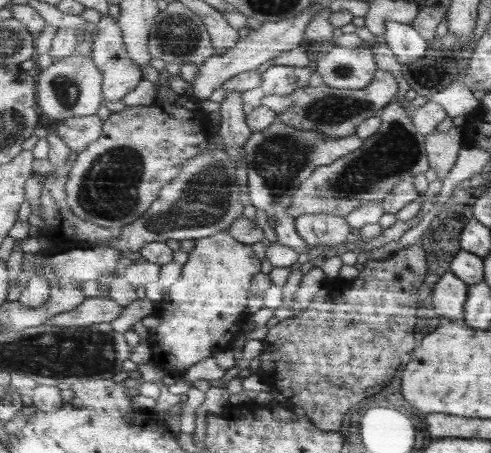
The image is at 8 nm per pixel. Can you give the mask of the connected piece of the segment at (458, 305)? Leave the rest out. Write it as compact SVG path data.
M448 270L434 286L432 306L438 310L438 314L458 320L464 316L464 304L469 291L470 286Z

